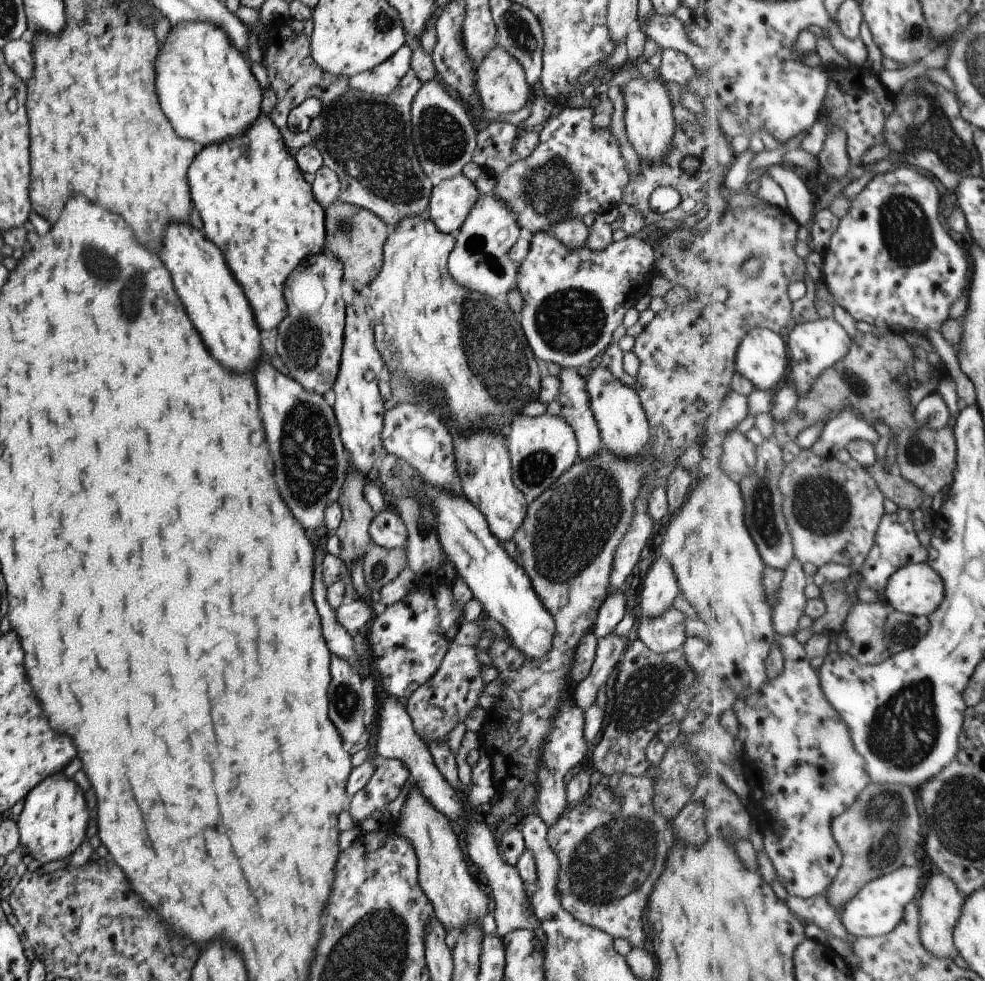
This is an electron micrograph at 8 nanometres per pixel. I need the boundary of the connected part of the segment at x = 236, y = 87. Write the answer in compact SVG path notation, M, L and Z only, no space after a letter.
M194 20L171 26L165 44L158 48L154 68L156 68L156 94L162 112L166 114L166 118L180 138L192 140L198 143L200 148L242 136L260 116L262 87L252 75L250 63L236 46L230 44L226 32L214 26L212 22Z

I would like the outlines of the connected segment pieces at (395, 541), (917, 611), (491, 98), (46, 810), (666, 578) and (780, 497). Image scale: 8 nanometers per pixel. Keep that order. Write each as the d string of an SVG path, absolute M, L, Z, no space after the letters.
M389 504L372 518L369 533L372 544L384 548L402 548L408 540L408 529L399 513Z
M929 562L912 563L888 582L884 599L892 609L914 616L933 615L946 600L942 573Z
M499 43L480 62L475 74L476 93L480 96L480 106L490 115L514 114L530 103L528 92L531 86L526 80L524 69L520 66L520 62L512 54L508 54Z
M50 776L34 787L24 799L21 814L17 817L21 848L44 865L52 860L64 860L84 842L88 826L88 808L84 792L74 780Z
M664 556L658 557L647 570L642 580L640 599L641 619L658 618L681 598L680 586L670 562Z
M778 440L766 442L757 450L758 462L754 472L742 480L741 487L746 501L746 524L757 540L764 560L772 568L786 571L797 558L794 539L784 512L784 492L780 488L784 470L788 466L784 460L783 448Z

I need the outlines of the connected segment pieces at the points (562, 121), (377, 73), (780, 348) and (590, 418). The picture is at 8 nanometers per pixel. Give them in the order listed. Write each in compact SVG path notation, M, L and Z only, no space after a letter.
M589 103L582 107L564 105L539 127L540 142L536 150L524 160L514 159L503 173L496 176L492 193L516 214L520 229L526 228L527 232L536 234L550 231L552 226L568 218L582 218L588 222L591 217L610 212L623 202L624 188L630 180L625 159L610 129L594 128L592 116L594 109Z
M408 45L402 46L390 58L377 64L374 68L365 70L349 77L350 90L360 90L366 94L388 96L410 70L413 49Z
M755 328L743 336L737 354L739 372L758 390L776 393L787 382L790 371L790 346L788 340L768 328Z
M562 368L557 377L560 378L560 394L557 396L558 402L562 405L560 414L574 429L578 443L578 459L588 460L588 458L596 456L598 452L602 452L604 445L602 444L602 438L600 438L596 419L590 408L588 391L586 390L587 382L584 380L584 377L580 376L576 369Z

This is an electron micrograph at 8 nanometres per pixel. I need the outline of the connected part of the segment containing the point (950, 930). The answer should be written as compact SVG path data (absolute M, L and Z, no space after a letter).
M941 871L930 878L930 886L926 888L921 900L921 929L925 946L934 952L938 959L954 959L961 955L955 943L955 932L958 922L962 918L962 912L966 906L968 896L962 892L961 888Z

